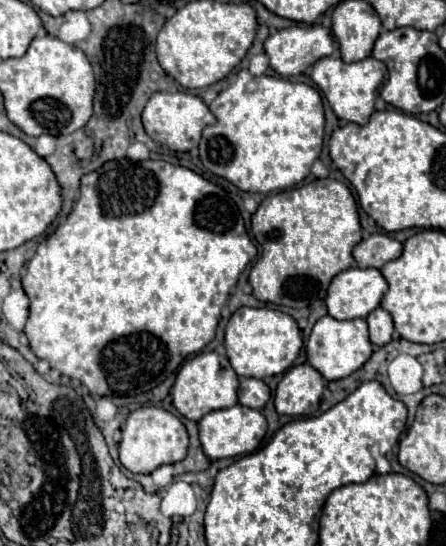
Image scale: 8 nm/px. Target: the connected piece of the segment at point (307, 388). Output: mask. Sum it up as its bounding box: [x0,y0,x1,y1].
[274,364,324,416]

